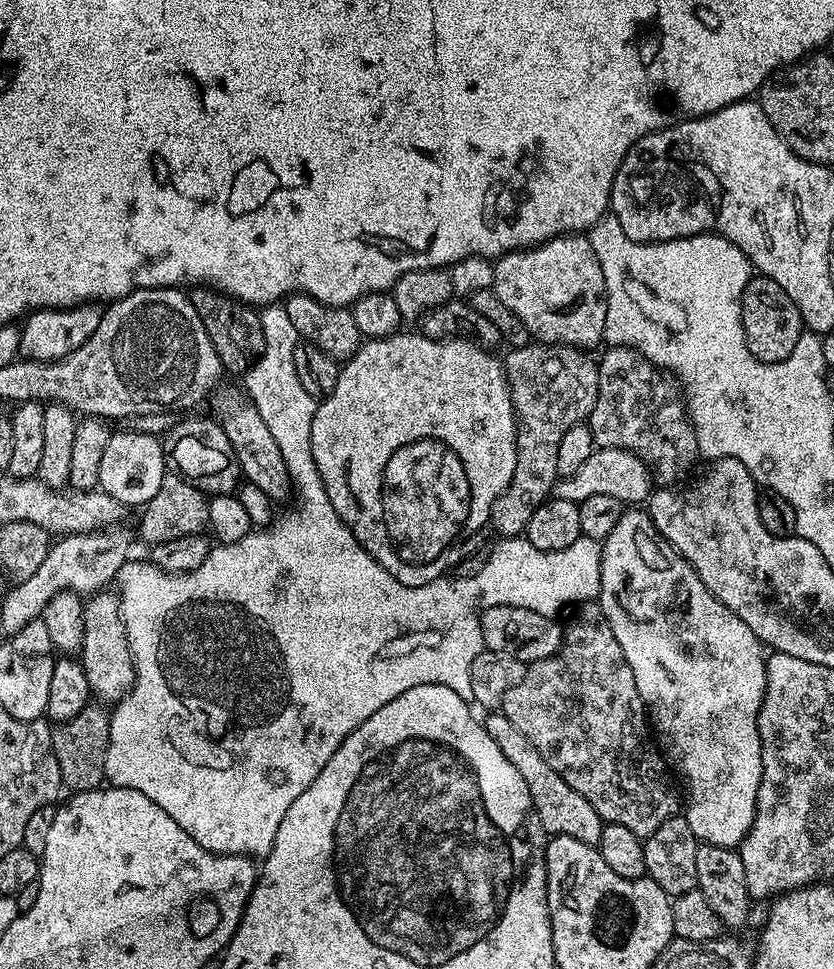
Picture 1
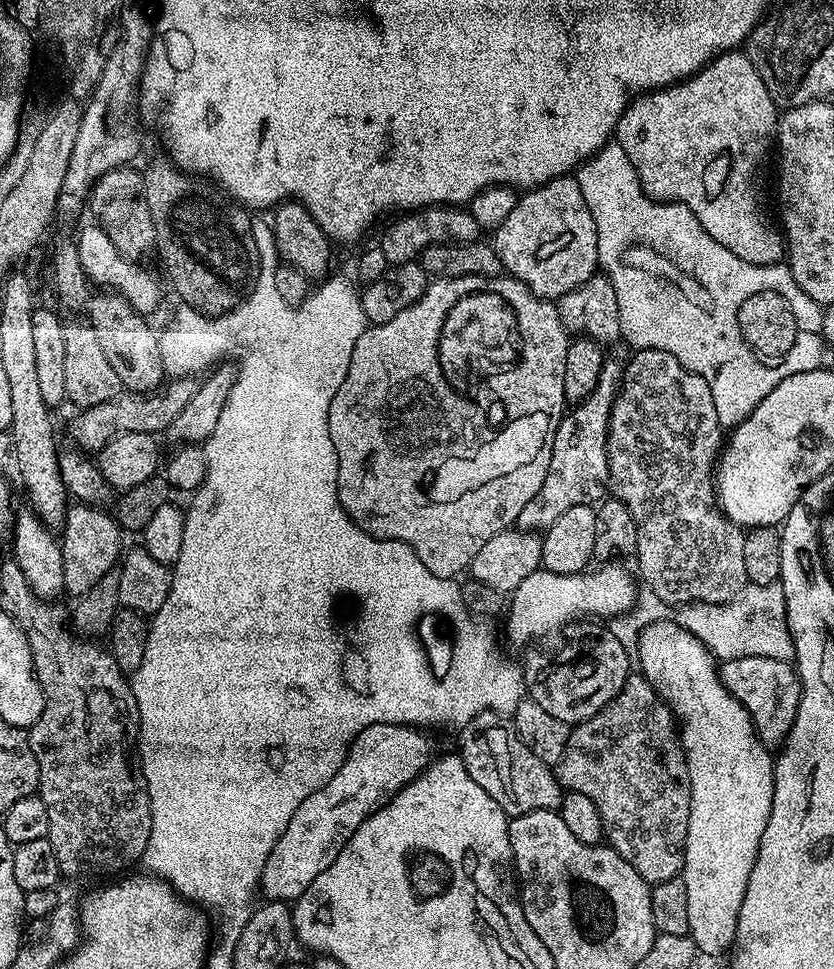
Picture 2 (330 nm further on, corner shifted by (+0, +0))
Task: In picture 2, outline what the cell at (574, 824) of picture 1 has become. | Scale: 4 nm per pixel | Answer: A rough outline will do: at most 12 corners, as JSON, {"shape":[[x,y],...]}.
{"shape":[[497,712],[464,725],[458,755],[508,817],[559,809],[555,771]]}

